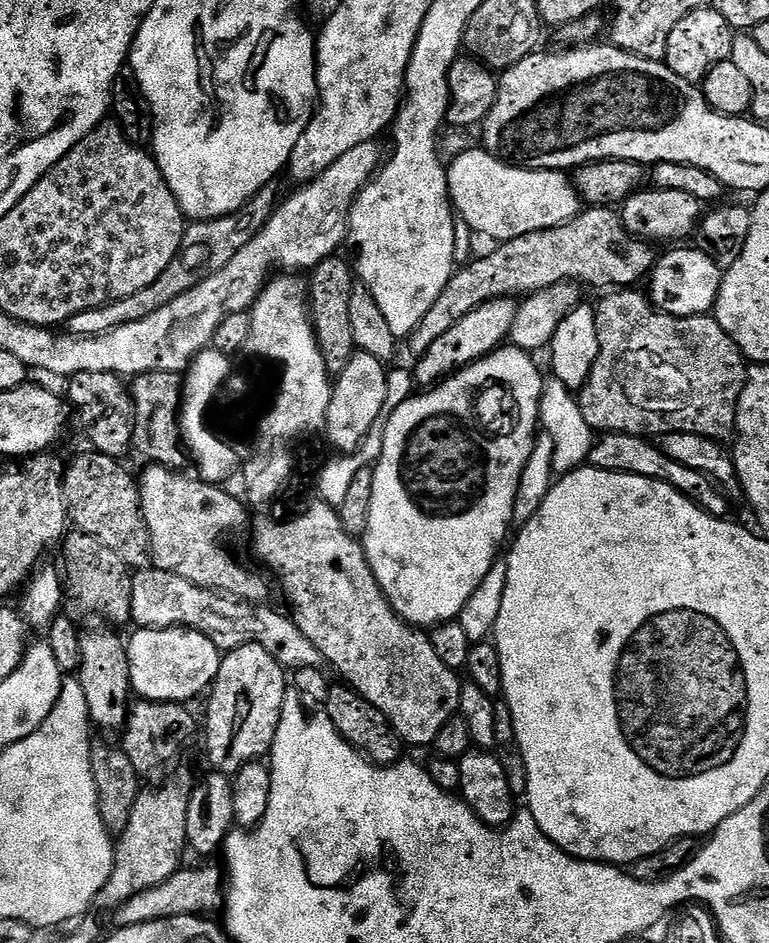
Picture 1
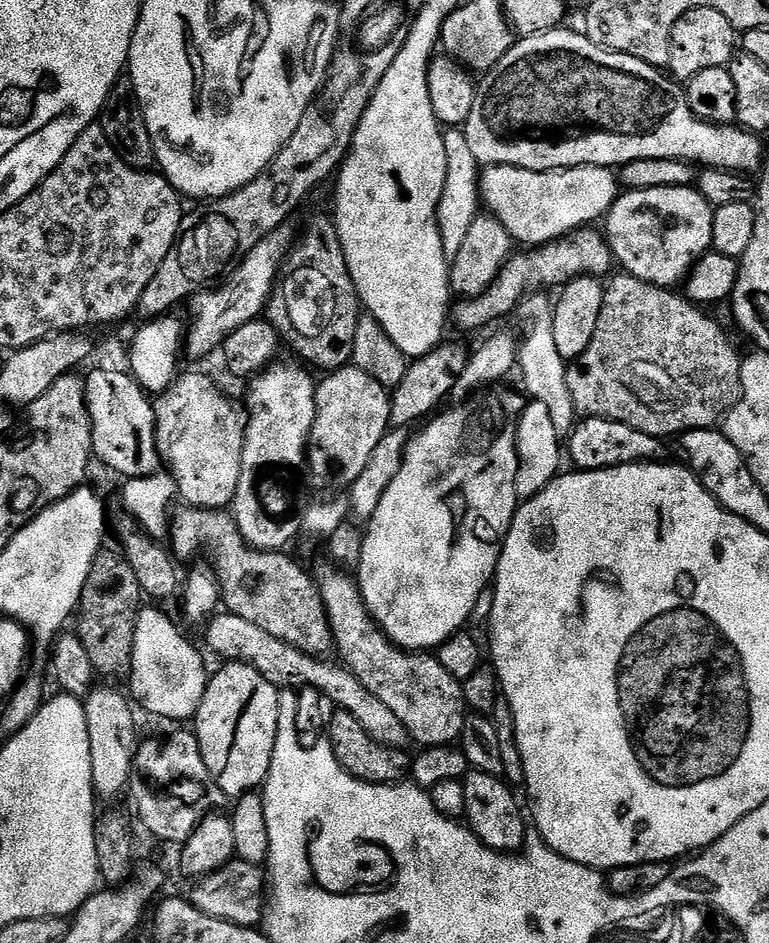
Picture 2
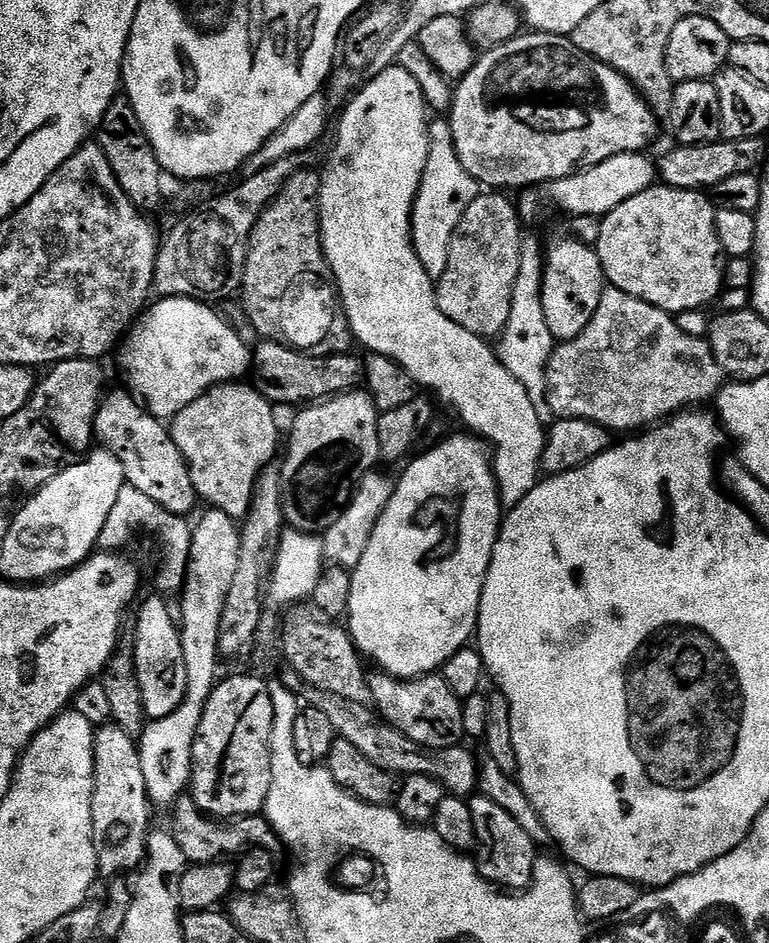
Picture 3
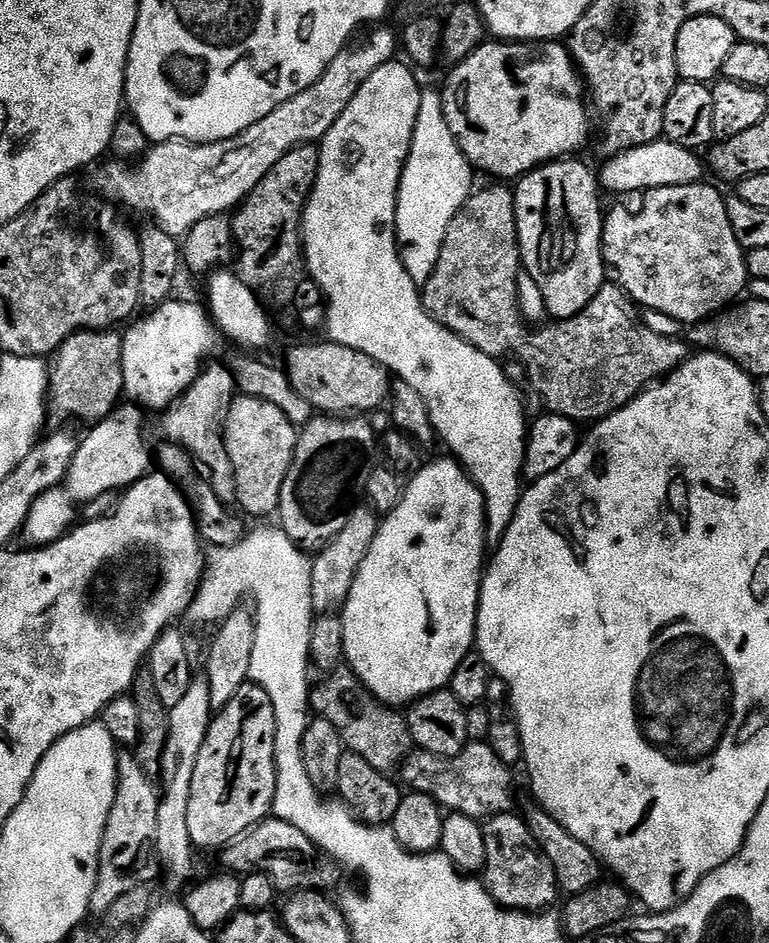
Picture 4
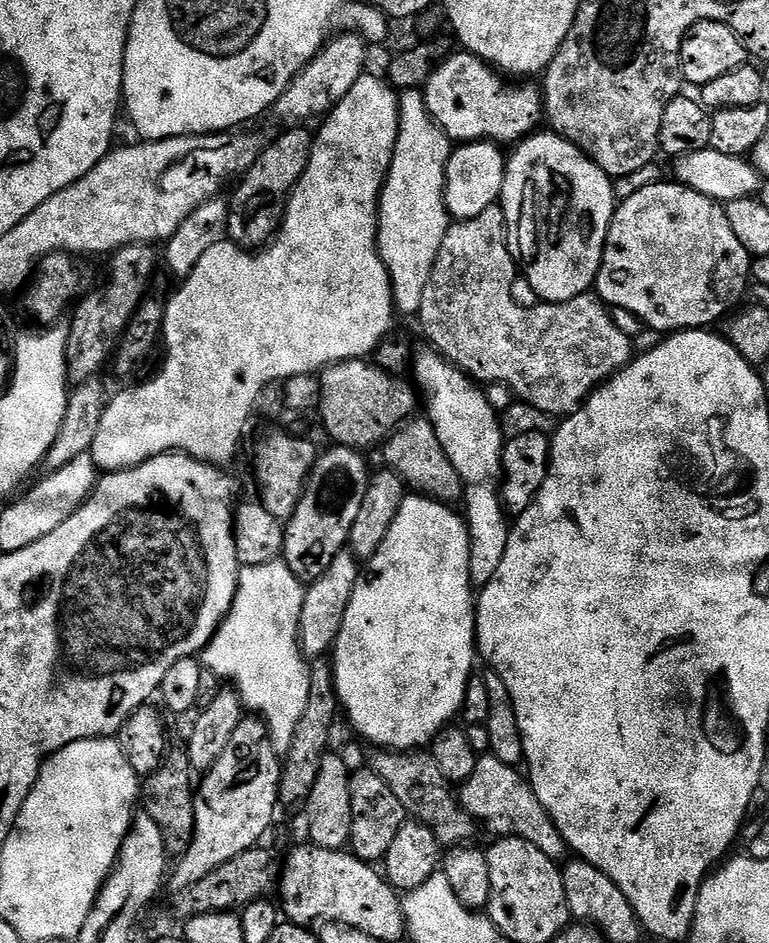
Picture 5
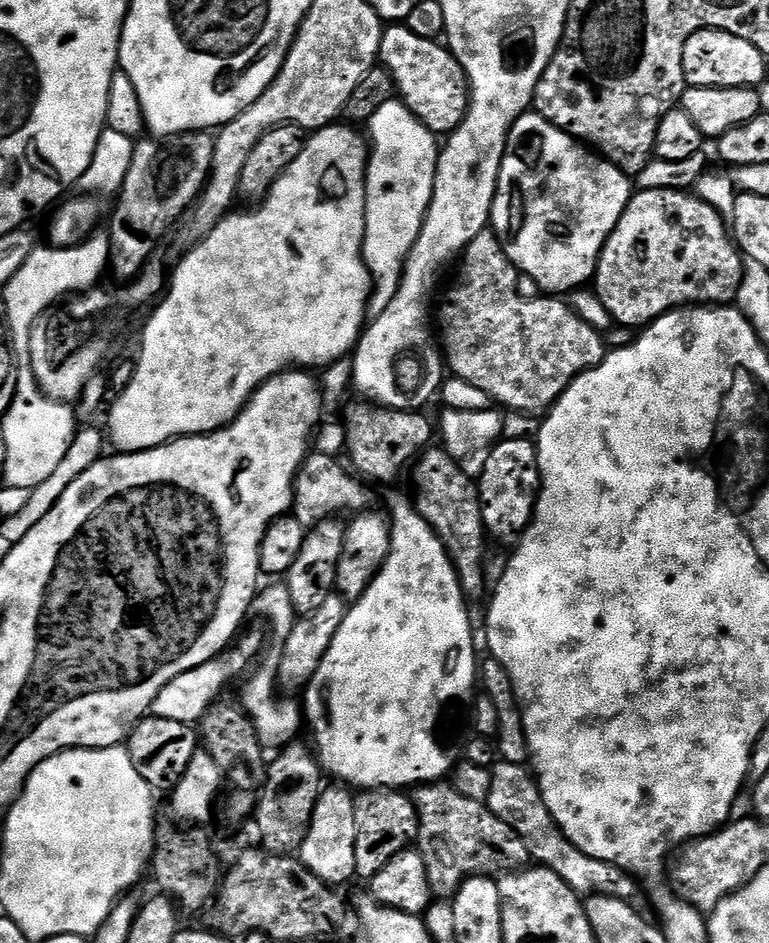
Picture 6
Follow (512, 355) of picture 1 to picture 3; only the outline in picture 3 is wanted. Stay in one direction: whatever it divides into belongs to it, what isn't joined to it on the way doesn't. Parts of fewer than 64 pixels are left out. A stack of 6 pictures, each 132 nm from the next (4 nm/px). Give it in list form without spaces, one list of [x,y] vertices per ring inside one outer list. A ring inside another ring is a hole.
[[[472,434],[452,436],[449,440],[441,442],[437,448],[424,452],[404,472],[401,480],[395,481],[396,489],[378,522],[372,531],[370,542],[362,554],[362,558],[351,569],[352,585],[350,586],[350,602],[346,613],[346,627],[349,636],[356,644],[356,650],[361,657],[376,663],[375,667],[382,672],[389,672],[391,676],[398,676],[402,680],[411,680],[418,676],[427,676],[443,669],[445,662],[450,659],[458,649],[465,647],[473,639],[476,622],[480,619],[480,599],[484,589],[484,579],[492,561],[492,551],[496,540],[500,536],[502,523],[502,501],[500,489],[496,483],[496,474],[493,461],[490,459],[489,449],[483,439]]]

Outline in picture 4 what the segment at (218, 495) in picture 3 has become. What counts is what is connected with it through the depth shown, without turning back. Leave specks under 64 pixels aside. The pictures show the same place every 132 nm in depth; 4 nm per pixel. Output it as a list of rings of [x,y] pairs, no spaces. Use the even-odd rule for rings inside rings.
[[[237,395],[232,405],[228,407],[228,414],[222,425],[224,449],[230,454],[230,462],[236,471],[236,499],[241,513],[249,512],[252,516],[268,516],[280,507],[282,482],[286,482],[286,474],[292,465],[296,453],[298,428],[290,422],[286,414],[262,398]]]

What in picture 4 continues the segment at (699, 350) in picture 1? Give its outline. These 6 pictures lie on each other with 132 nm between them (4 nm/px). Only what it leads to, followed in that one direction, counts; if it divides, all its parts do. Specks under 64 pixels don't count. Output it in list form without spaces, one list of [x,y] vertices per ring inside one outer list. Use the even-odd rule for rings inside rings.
[[[511,187],[484,188],[473,191],[468,201],[454,214],[442,242],[442,254],[438,266],[430,278],[422,285],[424,308],[442,326],[446,326],[456,336],[470,342],[482,354],[505,358],[511,352],[517,352],[524,368],[528,371],[528,380],[536,387],[538,395],[544,399],[544,408],[556,412],[577,422],[595,422],[603,420],[611,412],[617,412],[626,406],[638,393],[657,383],[661,378],[674,371],[690,355],[690,348],[683,339],[671,340],[652,328],[647,328],[636,317],[638,308],[628,299],[615,283],[605,283],[598,290],[586,310],[579,312],[569,320],[548,322],[541,332],[532,332],[520,321],[516,313],[516,292],[512,289],[512,256],[519,253],[520,239],[516,229],[516,193]]]

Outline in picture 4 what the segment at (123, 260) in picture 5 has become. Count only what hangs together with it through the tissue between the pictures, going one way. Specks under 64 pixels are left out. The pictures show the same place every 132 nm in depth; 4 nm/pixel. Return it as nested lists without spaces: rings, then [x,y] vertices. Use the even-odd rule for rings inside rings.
[[[116,330],[76,332],[68,336],[66,342],[56,349],[50,360],[48,370],[48,414],[49,421],[57,420],[57,425],[64,426],[67,420],[88,420],[99,422],[108,417],[121,403],[125,395],[123,382],[123,342],[124,337]]]

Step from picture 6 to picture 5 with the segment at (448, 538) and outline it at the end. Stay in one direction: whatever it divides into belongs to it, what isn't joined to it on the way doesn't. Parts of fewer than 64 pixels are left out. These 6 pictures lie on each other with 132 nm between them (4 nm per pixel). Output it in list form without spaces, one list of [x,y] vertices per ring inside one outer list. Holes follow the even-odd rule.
[[[427,418],[407,420],[388,437],[382,451],[384,460],[388,463],[385,465],[391,471],[397,472],[409,489],[431,496],[433,500],[463,501],[464,480],[458,474],[458,470],[454,470],[454,462],[446,458],[446,450],[442,450],[442,442],[438,442],[436,427],[431,420]]]

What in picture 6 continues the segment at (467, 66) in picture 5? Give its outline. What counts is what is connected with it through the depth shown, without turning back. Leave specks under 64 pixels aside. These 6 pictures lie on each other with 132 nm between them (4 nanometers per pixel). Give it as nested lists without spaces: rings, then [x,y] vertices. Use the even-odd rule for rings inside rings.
[[[393,23],[385,27],[380,43],[379,63],[388,69],[396,83],[396,92],[404,105],[412,111],[425,126],[437,134],[451,134],[464,120],[468,112],[468,79],[460,63],[452,57],[443,43],[427,40],[414,34],[403,23]]]

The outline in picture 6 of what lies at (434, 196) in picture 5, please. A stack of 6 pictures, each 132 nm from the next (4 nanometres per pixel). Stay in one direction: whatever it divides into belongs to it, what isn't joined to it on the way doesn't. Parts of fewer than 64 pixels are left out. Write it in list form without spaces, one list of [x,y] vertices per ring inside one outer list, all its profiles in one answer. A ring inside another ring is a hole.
[[[399,98],[382,102],[367,120],[366,128],[370,151],[364,175],[364,261],[372,276],[367,315],[375,318],[386,310],[398,290],[404,273],[404,259],[424,225],[432,201],[441,145],[437,133],[431,132]]]

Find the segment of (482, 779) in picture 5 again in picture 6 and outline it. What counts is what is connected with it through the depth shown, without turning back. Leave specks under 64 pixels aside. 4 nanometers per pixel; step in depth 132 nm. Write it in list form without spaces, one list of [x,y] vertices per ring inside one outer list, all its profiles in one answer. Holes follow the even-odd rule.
[[[497,762],[490,771],[490,794],[486,801],[488,809],[520,835],[522,842],[526,842],[529,857],[537,865],[554,870],[554,874],[558,874],[558,878],[562,878],[562,882],[566,882],[566,886],[570,886],[577,894],[613,896],[626,901],[633,899],[632,895],[638,887],[633,877],[618,866],[582,854],[582,850],[578,850],[562,835],[550,810],[546,810],[546,802],[533,773],[525,765]]]

